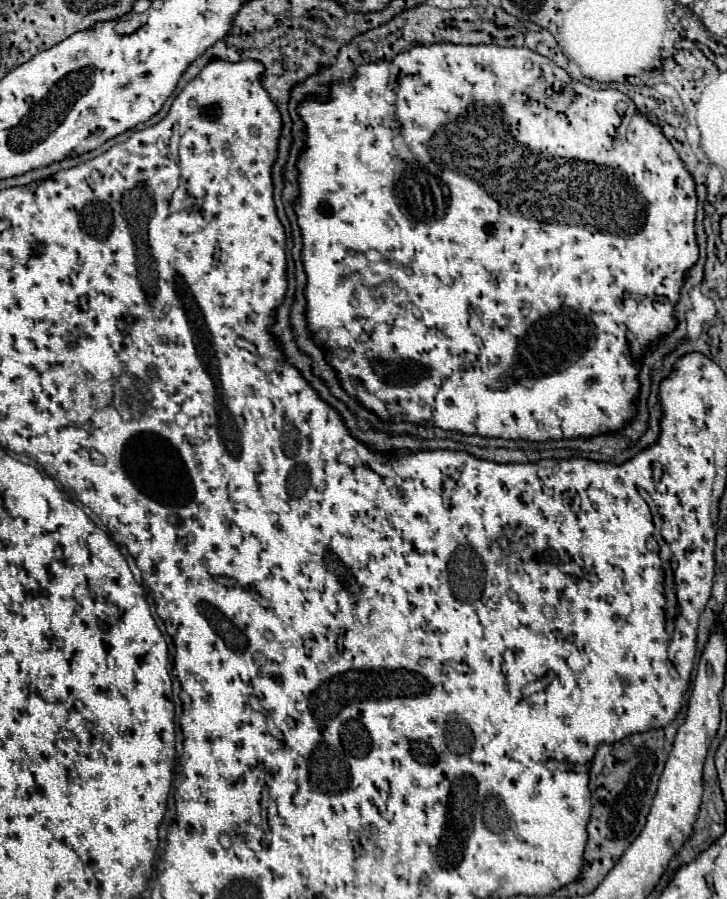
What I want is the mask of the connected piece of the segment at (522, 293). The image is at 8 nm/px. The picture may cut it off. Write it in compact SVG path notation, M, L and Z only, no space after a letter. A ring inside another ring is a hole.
M444 42L432 46L414 46L398 54L392 62L372 62L360 66L356 70L356 78L350 84L332 84L328 102L308 98L298 108L308 132L306 150L298 162L300 198L294 204L304 240L302 264L308 276L304 290L308 300L308 326L312 336L320 336L320 344L328 348L328 362L338 370L344 390L352 396L360 396L360 402L384 420L396 418L464 434L512 440L524 438L538 442L548 438L588 438L606 434L610 430L620 430L632 420L636 412L634 398L638 396L640 388L640 356L648 344L676 328L674 306L680 298L684 274L698 260L694 232L694 178L688 174L678 154L664 138L660 126L654 126L642 114L638 114L632 100L618 90L592 90L576 82L576 96L570 100L564 112L554 112L544 102L528 100L526 90L536 84L540 64L550 64L550 60L528 48L504 48L494 44L464 46ZM618 102L628 104L630 124L626 128L626 140L616 140L616 130L620 126L620 116L616 114ZM368 250L378 250L384 254L384 258L388 256L398 260L406 270L394 268L388 262L366 260L364 254ZM628 332L640 346L636 354L636 366L634 352L628 346Z

